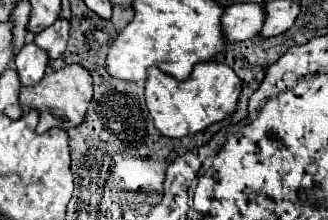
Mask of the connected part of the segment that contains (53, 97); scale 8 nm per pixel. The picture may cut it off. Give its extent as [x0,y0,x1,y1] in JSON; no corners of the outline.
[18,65,92,131]

